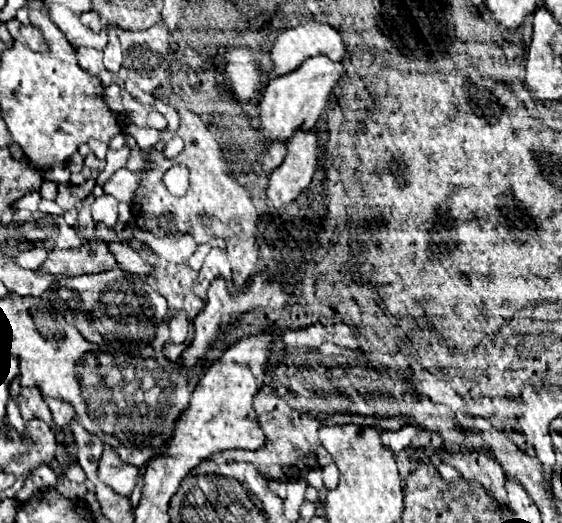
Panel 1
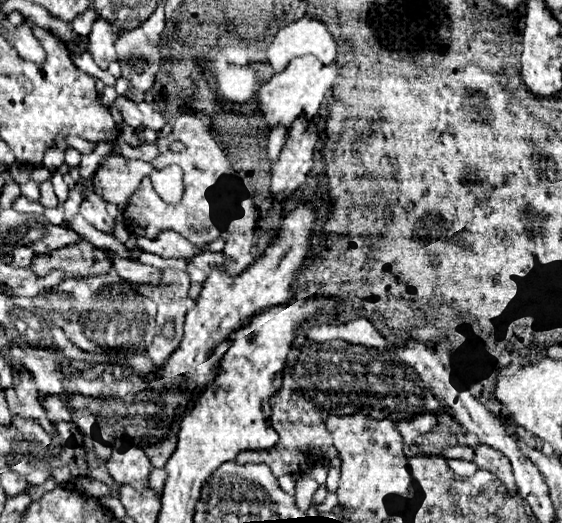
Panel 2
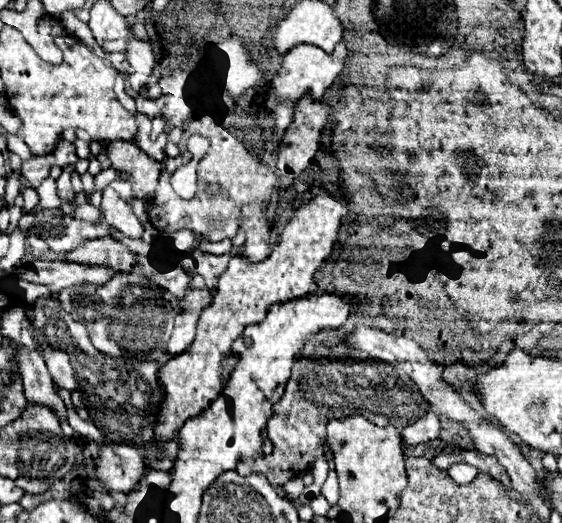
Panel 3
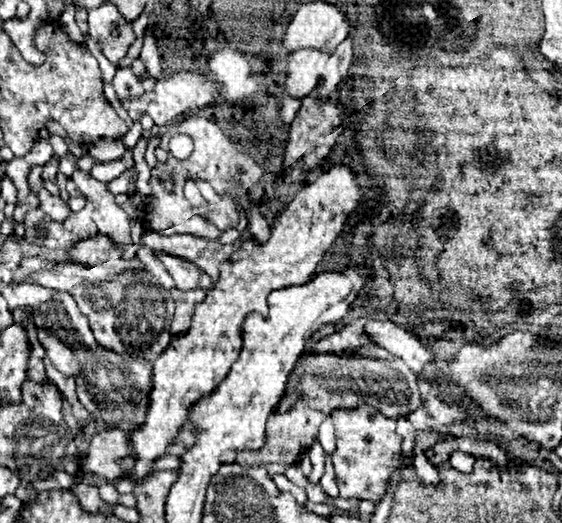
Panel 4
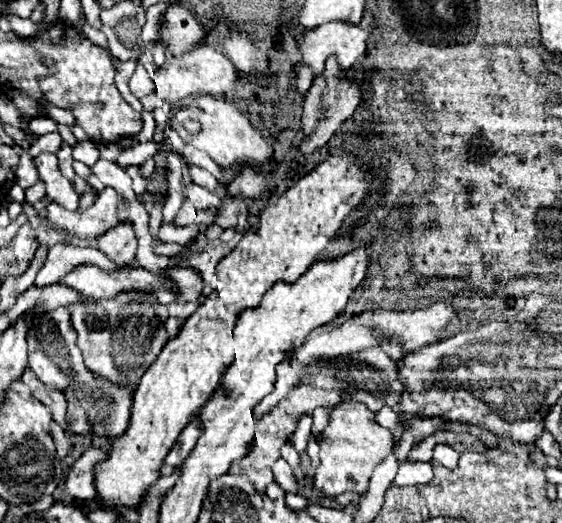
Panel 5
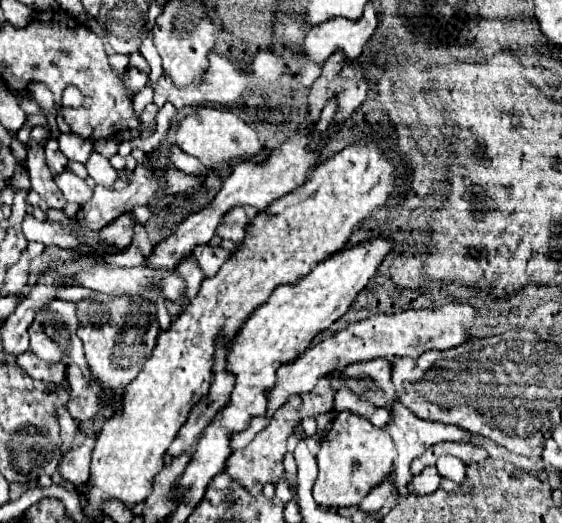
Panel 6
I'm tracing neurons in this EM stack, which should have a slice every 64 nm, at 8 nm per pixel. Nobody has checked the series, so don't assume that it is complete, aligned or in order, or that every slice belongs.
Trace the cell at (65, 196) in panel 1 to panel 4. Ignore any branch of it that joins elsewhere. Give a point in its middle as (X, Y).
(51, 169)

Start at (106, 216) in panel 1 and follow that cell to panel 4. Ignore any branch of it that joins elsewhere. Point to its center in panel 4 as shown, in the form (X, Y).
(110, 217)

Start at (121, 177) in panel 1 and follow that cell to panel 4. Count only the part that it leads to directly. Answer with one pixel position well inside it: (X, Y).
(106, 150)

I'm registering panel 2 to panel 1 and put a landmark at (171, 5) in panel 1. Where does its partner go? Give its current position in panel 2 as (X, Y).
(165, 7)

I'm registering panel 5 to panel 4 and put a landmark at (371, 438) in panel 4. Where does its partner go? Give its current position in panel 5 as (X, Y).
(360, 436)

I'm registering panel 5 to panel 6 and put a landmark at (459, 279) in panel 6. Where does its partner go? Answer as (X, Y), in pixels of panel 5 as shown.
(452, 268)

